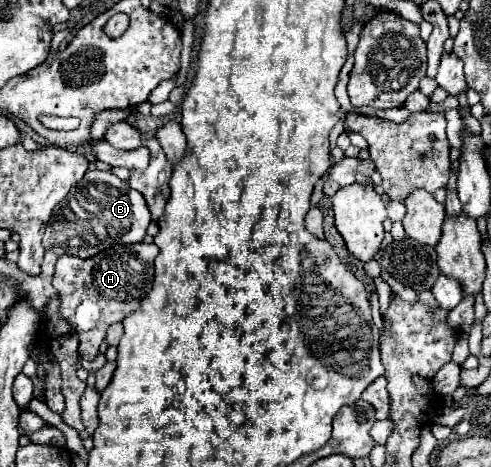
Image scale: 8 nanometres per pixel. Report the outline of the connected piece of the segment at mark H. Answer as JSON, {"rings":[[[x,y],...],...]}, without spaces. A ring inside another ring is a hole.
{"rings":[[[138,242],[108,248],[86,260],[66,254],[58,258],[52,286],[60,296],[60,316],[68,320],[80,338],[78,354],[84,360],[92,362],[98,356],[98,348],[106,336],[108,326],[132,314],[140,298],[150,292],[156,254],[156,244]]]}

